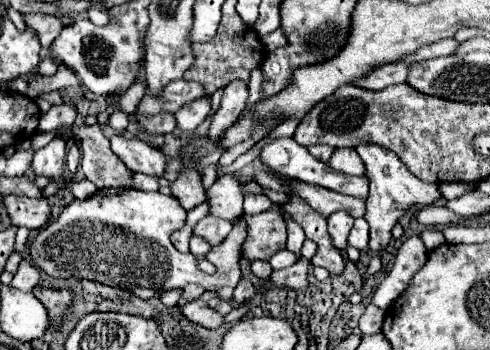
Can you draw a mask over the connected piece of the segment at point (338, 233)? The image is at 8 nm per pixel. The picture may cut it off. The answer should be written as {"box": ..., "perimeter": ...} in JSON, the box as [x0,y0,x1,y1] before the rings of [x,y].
{"box":[328,212,352,250],"perimeter":[[[334,212],[328,218],[328,234],[332,238],[332,246],[336,250],[346,250],[348,246],[348,234],[352,228],[352,216],[348,216],[346,212]]]}

